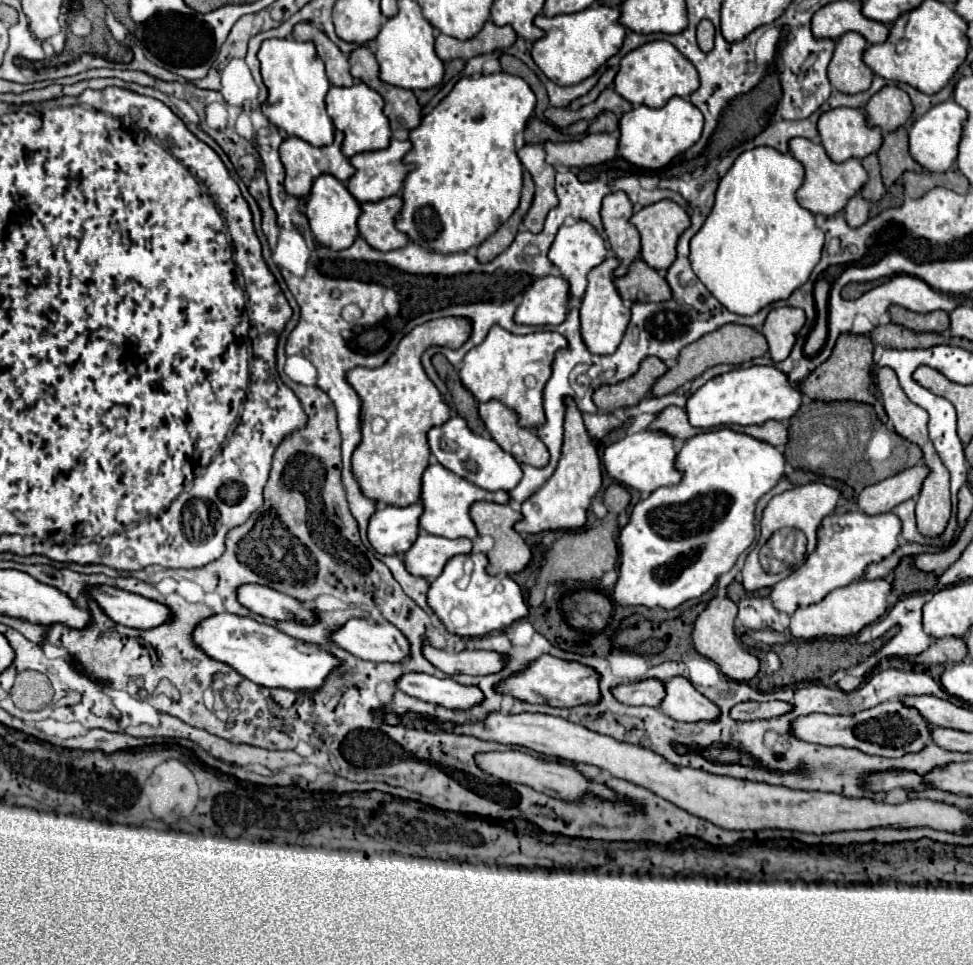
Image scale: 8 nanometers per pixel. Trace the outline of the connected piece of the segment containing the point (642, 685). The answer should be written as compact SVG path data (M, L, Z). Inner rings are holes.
M640 680L612 688L612 696L628 706L660 706L664 698L664 684L660 680Z

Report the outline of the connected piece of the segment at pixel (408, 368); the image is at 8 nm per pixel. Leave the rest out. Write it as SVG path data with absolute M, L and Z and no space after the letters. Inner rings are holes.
M466 318L430 320L406 334L382 366L358 366L346 372L346 382L356 390L362 402L362 440L352 454L352 474L366 498L388 506L410 506L420 500L420 478L430 458L426 434L430 428L440 426L450 418L450 410L442 402L438 388L426 376L420 356L430 346L460 348L468 336L470 322ZM376 416L382 416L388 424L380 434L372 432L372 420Z

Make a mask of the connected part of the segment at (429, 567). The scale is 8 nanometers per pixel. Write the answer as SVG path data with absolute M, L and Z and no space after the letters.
M420 534L412 548L404 554L404 566L410 574L434 580L440 576L444 564L456 554L470 554L472 540L442 538L434 534Z

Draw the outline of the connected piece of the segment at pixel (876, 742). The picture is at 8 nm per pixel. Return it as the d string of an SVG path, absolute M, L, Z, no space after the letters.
M900 700L882 702L854 716L828 716L828 714L798 716L790 724L790 734L804 742L858 748L866 754L876 754L886 758L900 758L908 752L920 752L932 740L928 722L914 708L906 708Z

